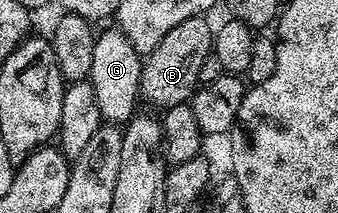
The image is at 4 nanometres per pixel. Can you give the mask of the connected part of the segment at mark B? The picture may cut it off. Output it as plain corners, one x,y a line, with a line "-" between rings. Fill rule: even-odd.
204,16
183,19
179,27
163,35
159,47
144,58
141,67
141,97
157,111
186,104
199,88
199,71
203,71
203,59
213,51
214,26
205,22

